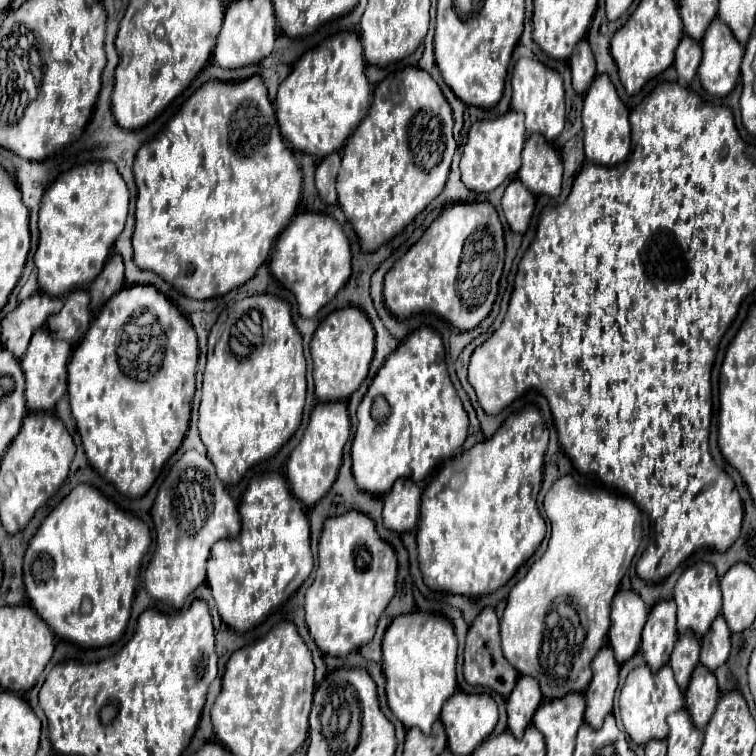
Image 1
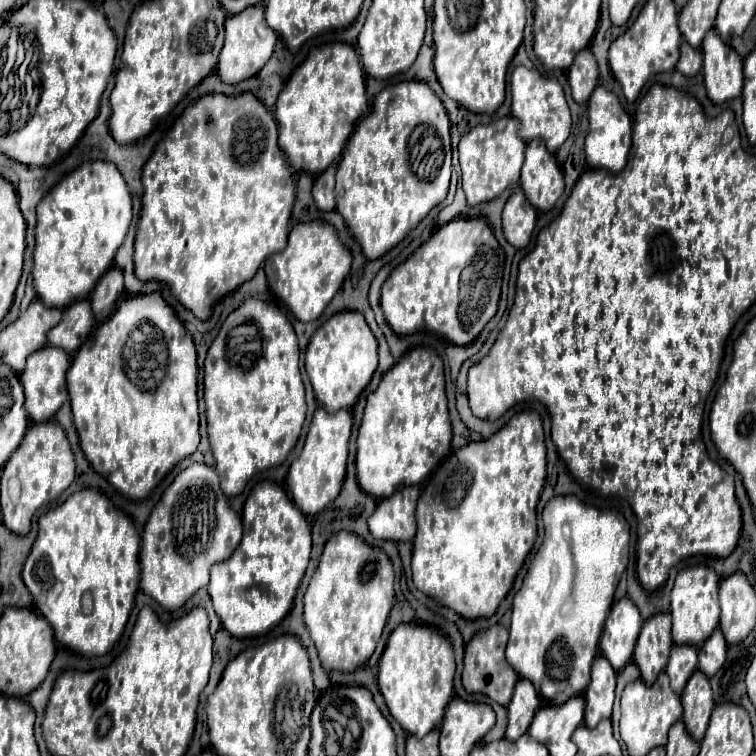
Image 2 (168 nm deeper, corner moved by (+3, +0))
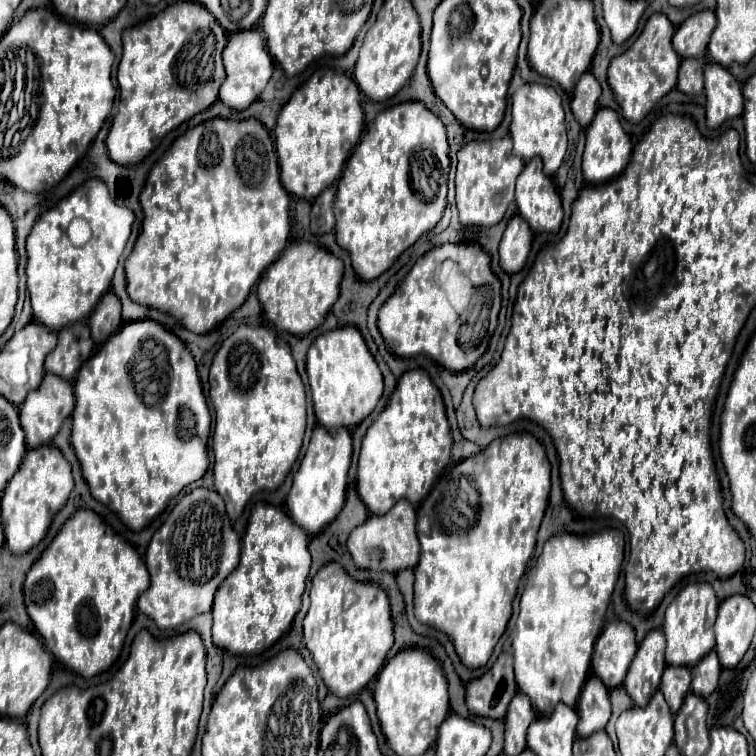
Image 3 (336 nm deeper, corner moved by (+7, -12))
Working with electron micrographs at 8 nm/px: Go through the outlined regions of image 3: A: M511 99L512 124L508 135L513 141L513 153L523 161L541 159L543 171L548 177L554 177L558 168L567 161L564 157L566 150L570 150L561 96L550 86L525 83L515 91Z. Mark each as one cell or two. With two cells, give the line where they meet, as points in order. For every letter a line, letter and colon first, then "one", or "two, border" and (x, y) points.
A: one

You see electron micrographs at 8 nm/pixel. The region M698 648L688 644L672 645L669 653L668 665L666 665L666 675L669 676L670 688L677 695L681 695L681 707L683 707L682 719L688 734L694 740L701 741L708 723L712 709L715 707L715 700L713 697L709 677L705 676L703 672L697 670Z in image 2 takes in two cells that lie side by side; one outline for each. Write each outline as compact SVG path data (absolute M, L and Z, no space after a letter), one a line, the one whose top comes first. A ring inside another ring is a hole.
M688 644L672 645L669 653L666 675L669 676L670 688L677 695L684 691L689 676L697 669L698 648Z
M700 670L694 671L681 692L682 719L688 734L694 740L701 741L708 723L712 709L715 707L709 677Z

